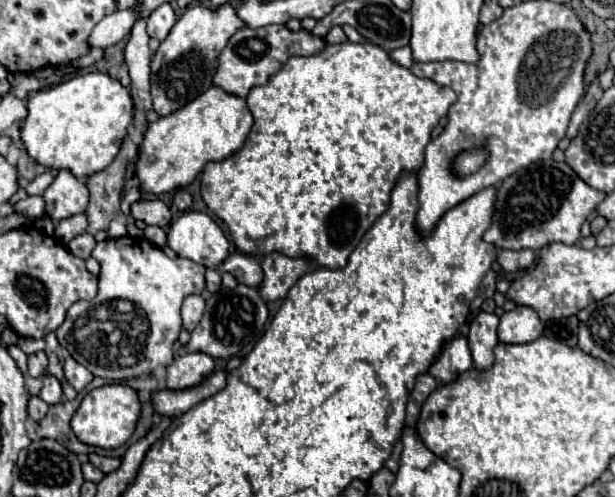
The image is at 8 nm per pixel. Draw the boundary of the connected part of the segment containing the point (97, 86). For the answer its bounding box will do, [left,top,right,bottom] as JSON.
[22,72,134,178]

